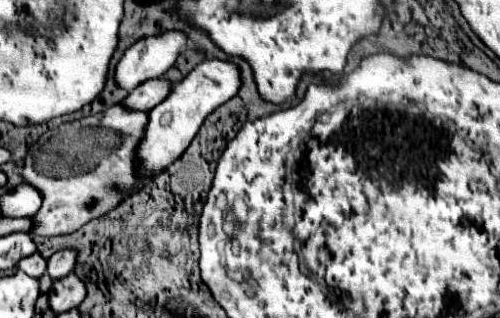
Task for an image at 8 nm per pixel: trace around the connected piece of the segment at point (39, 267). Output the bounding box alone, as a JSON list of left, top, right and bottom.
[18,253,48,279]

